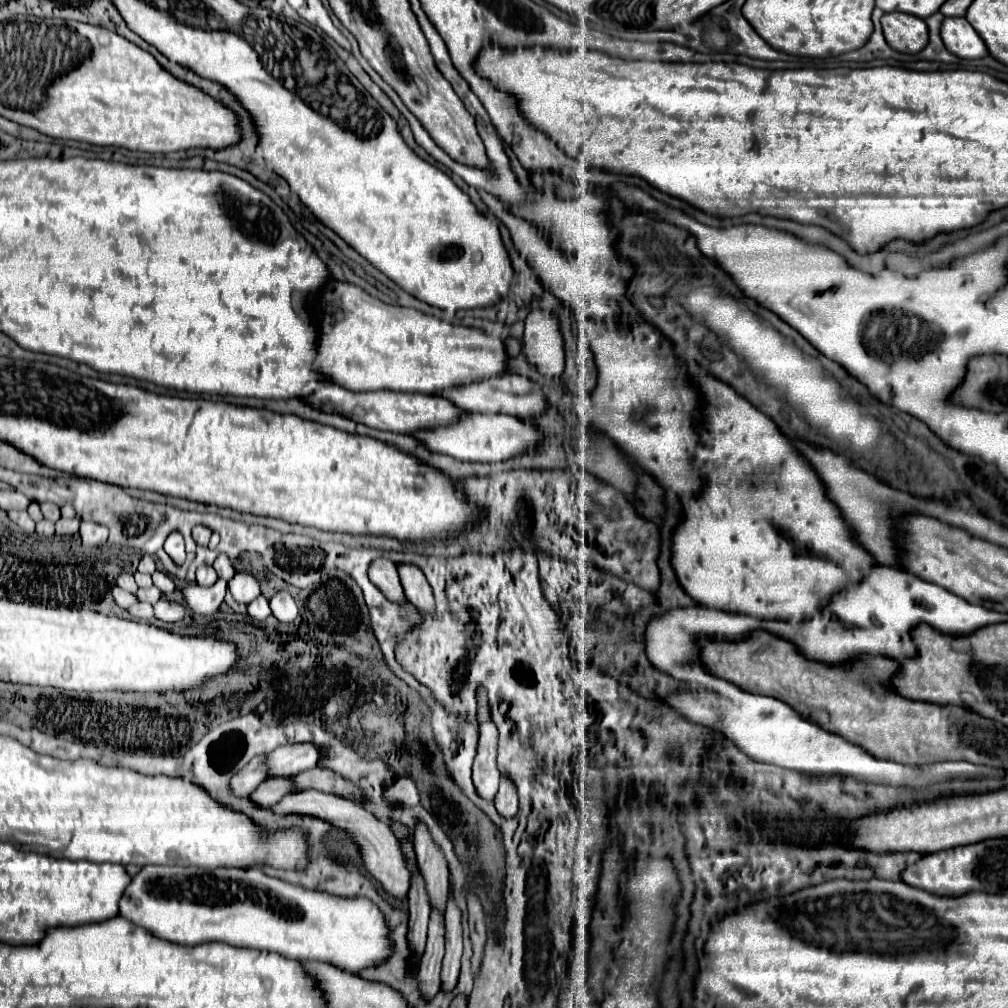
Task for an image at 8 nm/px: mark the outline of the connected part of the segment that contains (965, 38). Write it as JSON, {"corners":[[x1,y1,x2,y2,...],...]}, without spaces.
{"corners":[[944,18,940,36,944,40,944,46,948,46,948,52,958,58,974,60,988,54,984,40,976,34,966,18]]}

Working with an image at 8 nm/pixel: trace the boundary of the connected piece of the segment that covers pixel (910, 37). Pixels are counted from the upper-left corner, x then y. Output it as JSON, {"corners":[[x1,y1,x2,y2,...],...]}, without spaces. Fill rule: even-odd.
{"corners":[[904,12,884,14,882,30,888,46,904,54,916,54,928,44,926,22,912,14,904,14]]}

